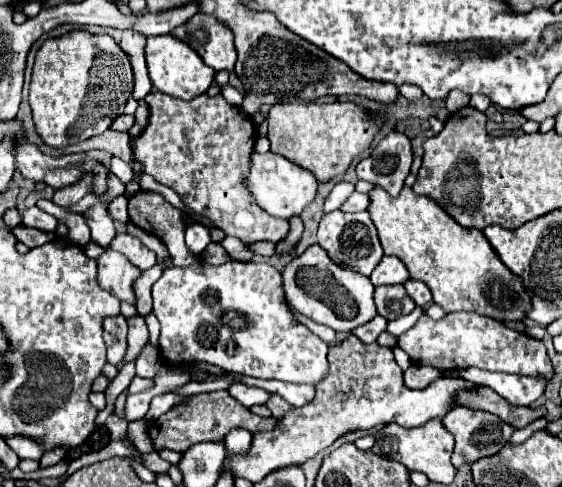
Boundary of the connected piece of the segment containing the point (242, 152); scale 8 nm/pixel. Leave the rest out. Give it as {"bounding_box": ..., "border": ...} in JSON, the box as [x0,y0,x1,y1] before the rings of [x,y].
{"bounding_box":[133,92,289,244],"border":[[[151,92],[145,96],[145,102],[149,120],[145,130],[133,140],[133,160],[141,164],[143,174],[173,188],[191,210],[211,218],[227,236],[237,236],[245,244],[259,240],[277,244],[285,240],[289,222],[269,218],[269,214],[249,198],[249,190],[245,190],[245,170],[249,168],[249,154],[257,138],[249,114],[239,106],[227,104],[221,94],[201,94],[185,102],[161,92]]]}

